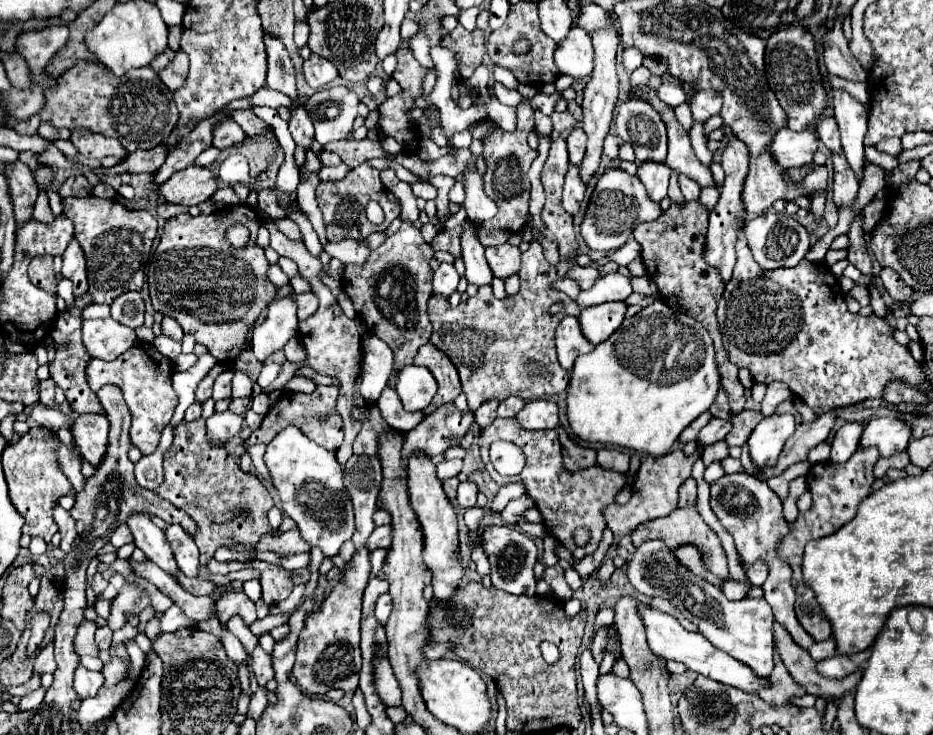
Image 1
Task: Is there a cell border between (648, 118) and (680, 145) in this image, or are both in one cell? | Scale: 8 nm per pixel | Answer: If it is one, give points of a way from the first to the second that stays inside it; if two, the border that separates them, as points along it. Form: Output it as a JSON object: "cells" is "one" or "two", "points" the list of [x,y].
{"cells":"two","points":[[642,99],[649,101],[664,120],[668,140],[665,163]]}

